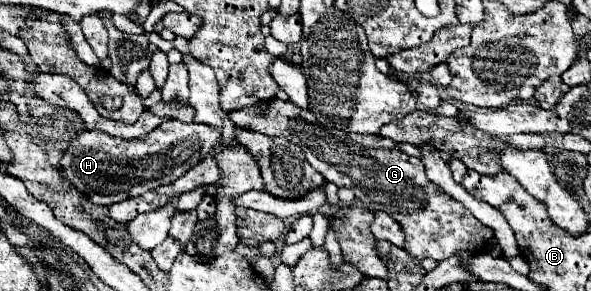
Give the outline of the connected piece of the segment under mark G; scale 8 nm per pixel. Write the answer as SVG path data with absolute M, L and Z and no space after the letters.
M260 101L228 113L228 119L236 127L286 137L288 141L296 143L304 151L312 167L326 177L326 181L352 189L356 193L356 199L360 199L366 207L392 215L406 231L404 249L420 261L426 257L442 261L448 259L454 251L466 249L484 253L494 239L490 227L482 225L462 203L454 201L426 177L424 163L418 157L410 157L396 149L362 147L352 141L346 131L318 123L312 111L302 111L290 101Z

